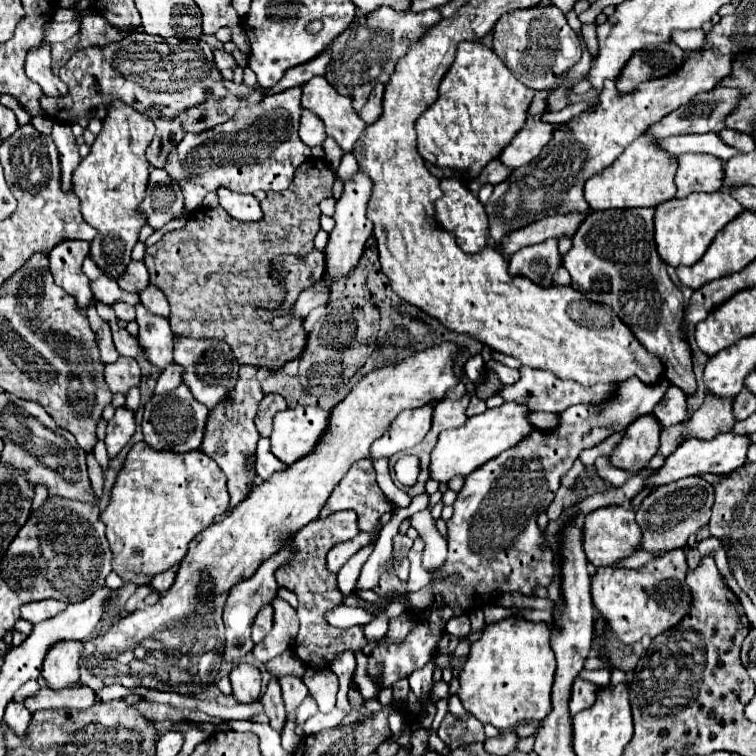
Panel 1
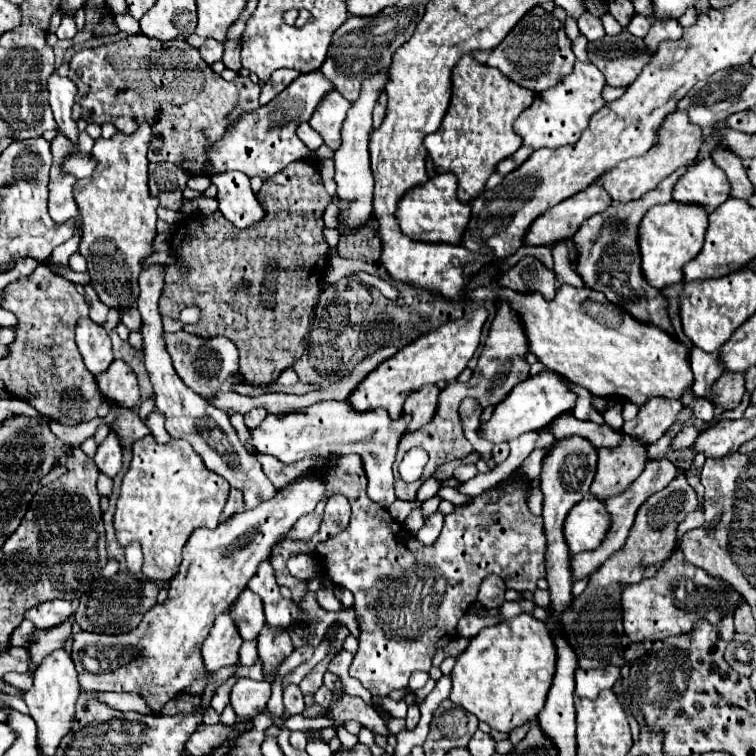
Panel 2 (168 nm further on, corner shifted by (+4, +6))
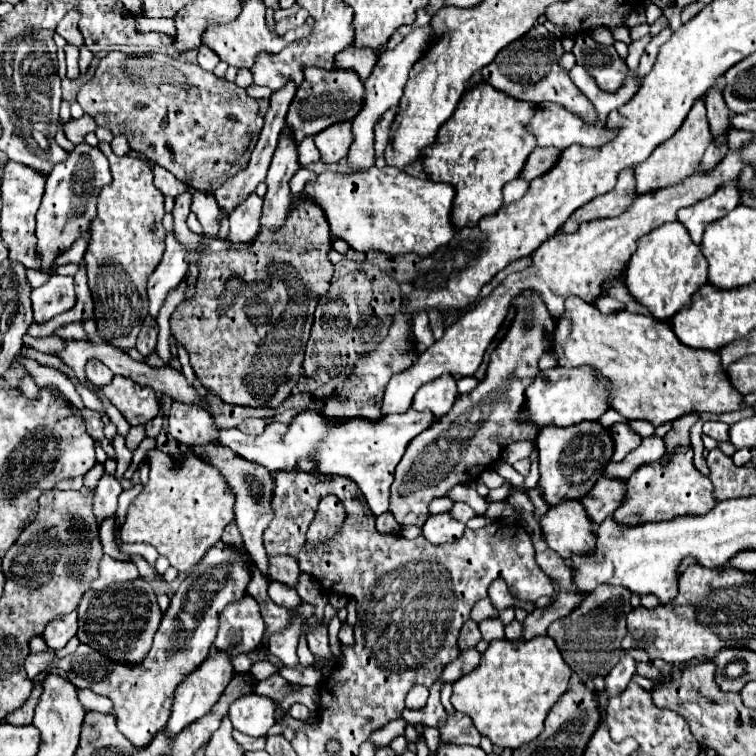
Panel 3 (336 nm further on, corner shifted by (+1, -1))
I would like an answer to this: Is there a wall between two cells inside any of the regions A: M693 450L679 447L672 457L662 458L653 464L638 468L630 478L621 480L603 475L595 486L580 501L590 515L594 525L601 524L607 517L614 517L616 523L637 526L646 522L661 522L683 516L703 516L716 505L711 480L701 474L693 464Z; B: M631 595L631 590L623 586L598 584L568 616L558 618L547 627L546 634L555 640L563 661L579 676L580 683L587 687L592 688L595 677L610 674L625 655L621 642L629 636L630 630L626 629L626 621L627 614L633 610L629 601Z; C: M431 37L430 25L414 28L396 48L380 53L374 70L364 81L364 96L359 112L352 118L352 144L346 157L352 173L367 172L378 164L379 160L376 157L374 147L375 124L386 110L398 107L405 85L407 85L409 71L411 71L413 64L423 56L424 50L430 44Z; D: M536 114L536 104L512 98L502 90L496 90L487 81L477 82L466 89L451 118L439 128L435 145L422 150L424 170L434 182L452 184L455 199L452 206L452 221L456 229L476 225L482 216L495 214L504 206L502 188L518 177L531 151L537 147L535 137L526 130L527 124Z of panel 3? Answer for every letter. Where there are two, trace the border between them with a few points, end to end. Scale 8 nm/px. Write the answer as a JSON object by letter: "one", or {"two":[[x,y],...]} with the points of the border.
{"A":{"two":[[626,481],[624,499],[612,515]]},"B":"one","C":"one","D":"one"}

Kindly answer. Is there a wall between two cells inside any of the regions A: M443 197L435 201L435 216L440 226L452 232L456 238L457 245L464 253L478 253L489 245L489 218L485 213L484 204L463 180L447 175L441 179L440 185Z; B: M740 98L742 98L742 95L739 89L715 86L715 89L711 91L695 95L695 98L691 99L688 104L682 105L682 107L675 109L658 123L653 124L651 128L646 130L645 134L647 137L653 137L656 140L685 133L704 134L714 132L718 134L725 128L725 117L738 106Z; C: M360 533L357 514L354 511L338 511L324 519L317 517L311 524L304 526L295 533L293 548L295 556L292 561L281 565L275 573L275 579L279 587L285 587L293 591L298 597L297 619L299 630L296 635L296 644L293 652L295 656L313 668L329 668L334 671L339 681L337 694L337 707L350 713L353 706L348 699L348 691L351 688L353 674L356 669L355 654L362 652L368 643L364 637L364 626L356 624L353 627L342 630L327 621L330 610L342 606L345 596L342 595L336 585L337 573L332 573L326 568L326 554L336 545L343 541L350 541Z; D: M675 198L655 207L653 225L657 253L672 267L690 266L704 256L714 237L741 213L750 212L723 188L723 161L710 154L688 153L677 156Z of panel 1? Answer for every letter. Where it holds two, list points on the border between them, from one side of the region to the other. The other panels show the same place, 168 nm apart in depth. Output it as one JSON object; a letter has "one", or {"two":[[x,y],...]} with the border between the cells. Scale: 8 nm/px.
{"A":"one","B":"one","C":{"two":[[355,653],[345,650],[327,666]]},"D":{"two":[[723,189],[695,191],[675,198]]}}

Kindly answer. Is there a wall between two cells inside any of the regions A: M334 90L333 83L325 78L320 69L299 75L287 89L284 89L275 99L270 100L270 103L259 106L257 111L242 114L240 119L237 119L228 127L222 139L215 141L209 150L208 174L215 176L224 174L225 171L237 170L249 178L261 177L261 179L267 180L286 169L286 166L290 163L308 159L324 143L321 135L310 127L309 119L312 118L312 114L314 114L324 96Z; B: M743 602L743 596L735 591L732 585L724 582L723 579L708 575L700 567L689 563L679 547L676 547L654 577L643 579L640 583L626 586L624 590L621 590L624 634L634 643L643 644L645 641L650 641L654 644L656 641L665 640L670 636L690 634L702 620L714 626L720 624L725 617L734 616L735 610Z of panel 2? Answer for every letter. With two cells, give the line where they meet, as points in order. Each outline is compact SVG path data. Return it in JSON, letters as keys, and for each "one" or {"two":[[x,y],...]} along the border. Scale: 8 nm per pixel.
{"A":{"two":[[308,122],[304,121],[296,129],[296,133],[310,154]]},"B":"one"}

